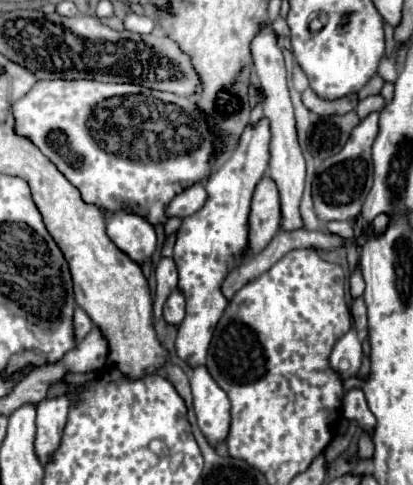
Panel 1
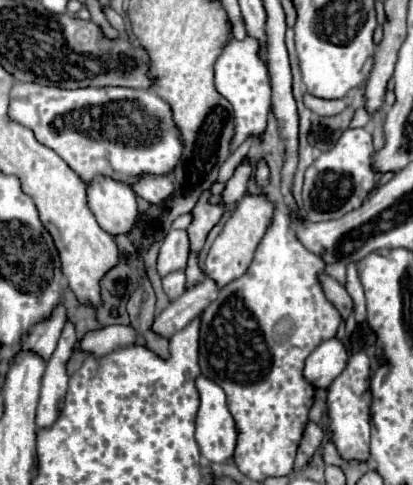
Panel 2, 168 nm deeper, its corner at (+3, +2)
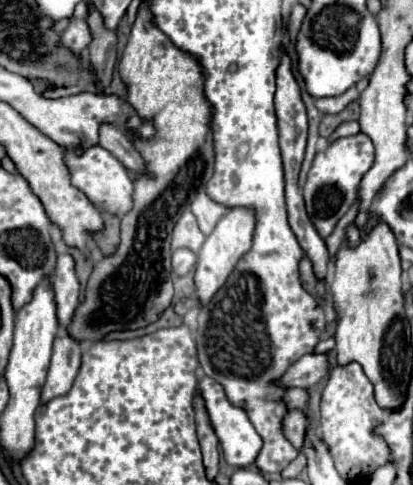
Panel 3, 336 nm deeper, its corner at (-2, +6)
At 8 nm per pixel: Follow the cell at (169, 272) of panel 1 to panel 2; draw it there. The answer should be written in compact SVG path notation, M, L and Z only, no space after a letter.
M170 231L158 253L156 267L160 277L166 277L172 271L186 269L188 253L190 253L190 245L188 245L186 231Z

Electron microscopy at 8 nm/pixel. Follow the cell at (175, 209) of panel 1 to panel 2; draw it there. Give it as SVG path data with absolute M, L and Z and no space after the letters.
M142 177L142 181L134 185L134 191L138 197L146 199L148 203L158 205L168 201L176 193L176 187L170 181L170 177Z

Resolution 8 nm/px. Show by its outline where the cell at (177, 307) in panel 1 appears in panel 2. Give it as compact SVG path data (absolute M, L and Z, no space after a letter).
M174 271L170 275L166 275L162 279L162 285L164 285L164 293L168 295L170 301L176 301L184 291L186 291L186 277L184 277L184 271Z

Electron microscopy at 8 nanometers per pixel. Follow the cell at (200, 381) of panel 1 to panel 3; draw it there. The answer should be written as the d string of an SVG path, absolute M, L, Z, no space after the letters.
M203 377L199 381L199 389L203 393L211 423L215 425L215 433L217 433L217 439L219 439L219 445L221 445L225 461L229 465L233 465L233 467L243 467L243 463L255 463L255 459L257 459L257 455L259 455L259 451L263 447L263 439L255 431L255 427L251 425L247 413L241 407L235 407L235 405L231 405L227 401L227 397L223 393L223 387L215 379Z

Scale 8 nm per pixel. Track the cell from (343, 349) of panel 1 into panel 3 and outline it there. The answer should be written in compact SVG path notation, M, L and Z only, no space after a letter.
M303 355L275 383L279 387L311 387L323 379L329 363L325 355Z

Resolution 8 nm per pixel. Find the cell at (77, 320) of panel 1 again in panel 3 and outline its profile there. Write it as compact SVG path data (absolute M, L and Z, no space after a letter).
M59 335L53 343L53 357L49 363L47 381L41 391L41 403L65 395L71 389L79 367L81 367L79 343L71 341L69 335Z

